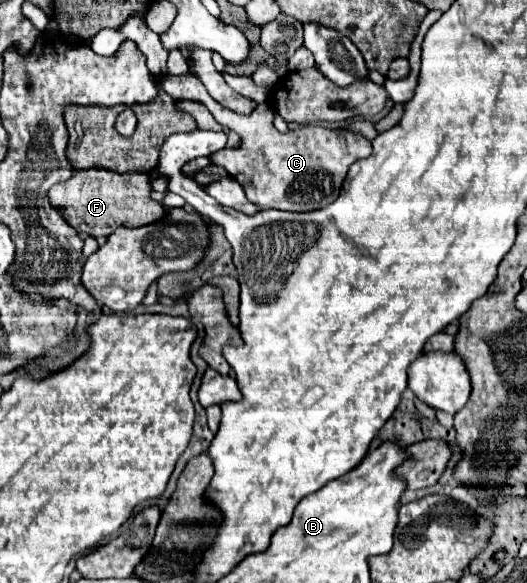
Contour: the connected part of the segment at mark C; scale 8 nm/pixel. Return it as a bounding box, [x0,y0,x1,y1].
[161,74,371,212]

